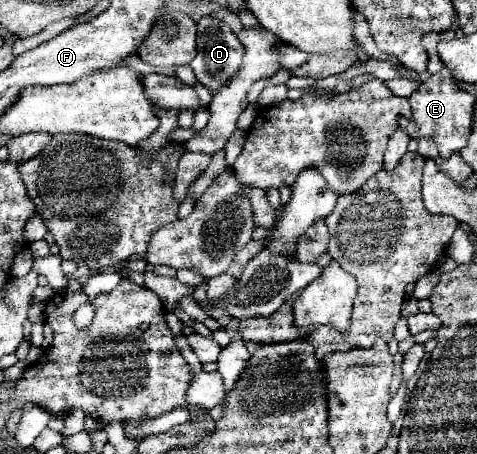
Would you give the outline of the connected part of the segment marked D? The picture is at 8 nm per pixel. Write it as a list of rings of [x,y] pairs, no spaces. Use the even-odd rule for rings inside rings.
[[[204,18],[198,22],[198,54],[196,58],[190,62],[198,82],[202,82],[206,88],[212,90],[212,94],[216,94],[230,76],[236,74],[242,58],[244,58],[244,46],[240,44],[240,40],[232,34],[232,30],[228,28],[228,24],[224,24],[218,18]]]

